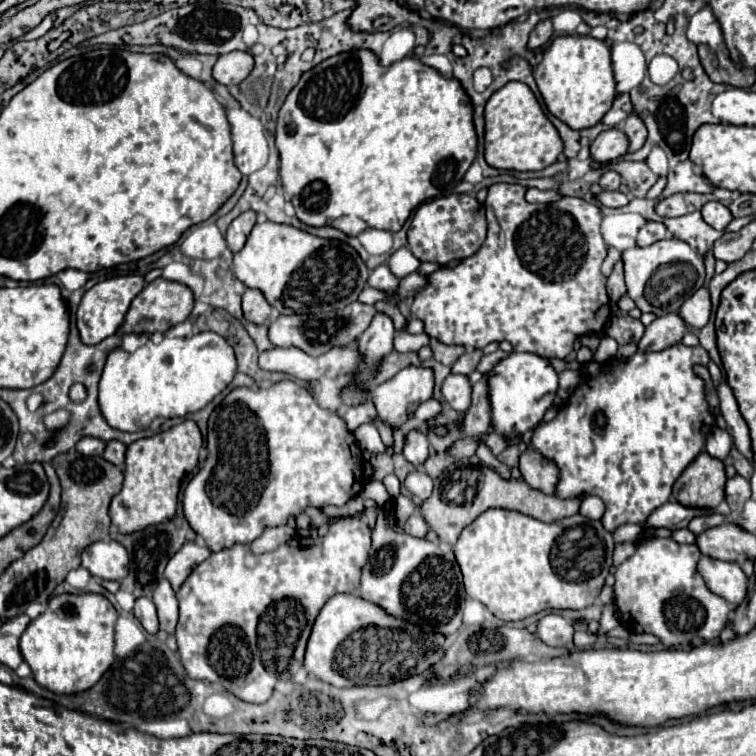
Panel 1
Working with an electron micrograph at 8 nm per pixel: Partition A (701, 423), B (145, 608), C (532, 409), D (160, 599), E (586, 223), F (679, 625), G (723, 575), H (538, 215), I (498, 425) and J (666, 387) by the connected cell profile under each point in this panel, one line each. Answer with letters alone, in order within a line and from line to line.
A J
B
C I
D
E H
F
G

